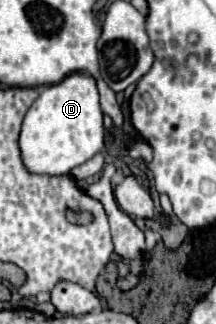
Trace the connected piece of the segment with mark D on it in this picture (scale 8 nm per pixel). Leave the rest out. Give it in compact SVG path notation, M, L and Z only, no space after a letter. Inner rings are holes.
M72 73L56 85L46 85L24 115L18 145L24 167L36 175L66 175L102 151L104 127L94 77Z

